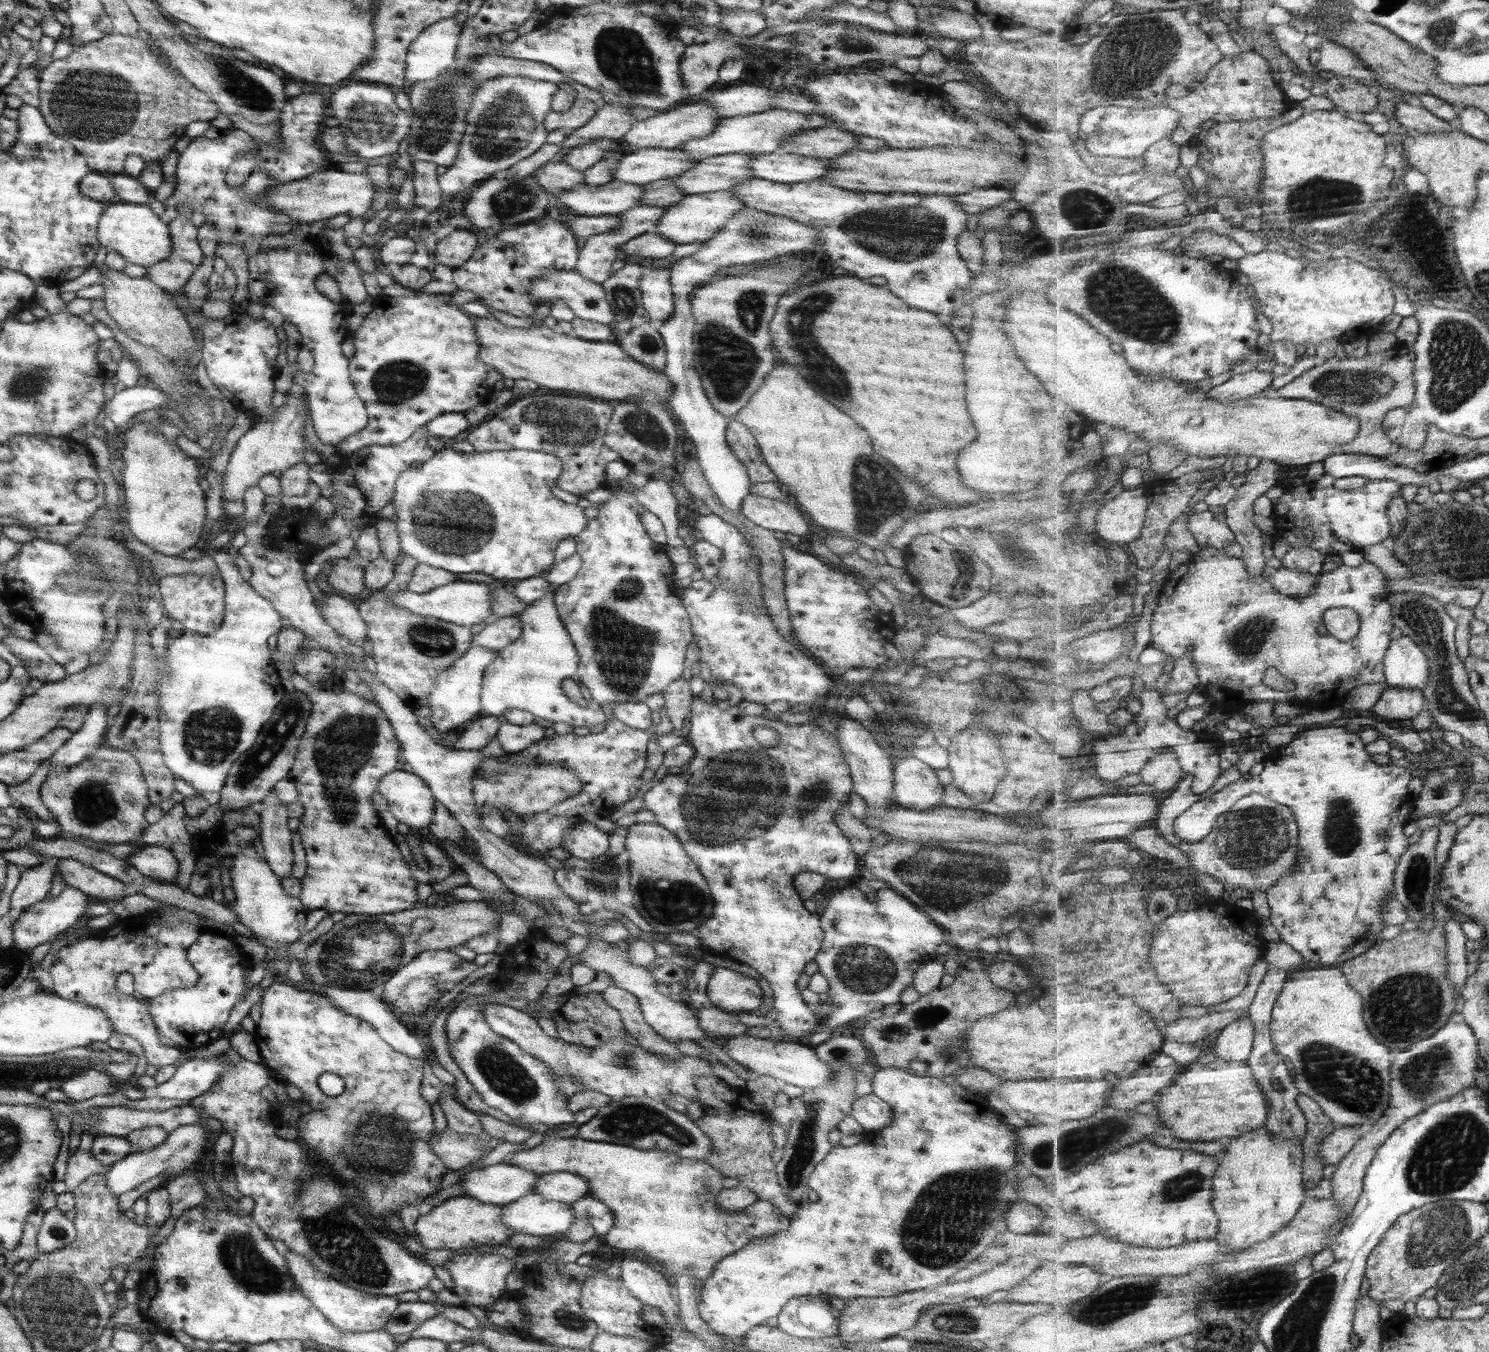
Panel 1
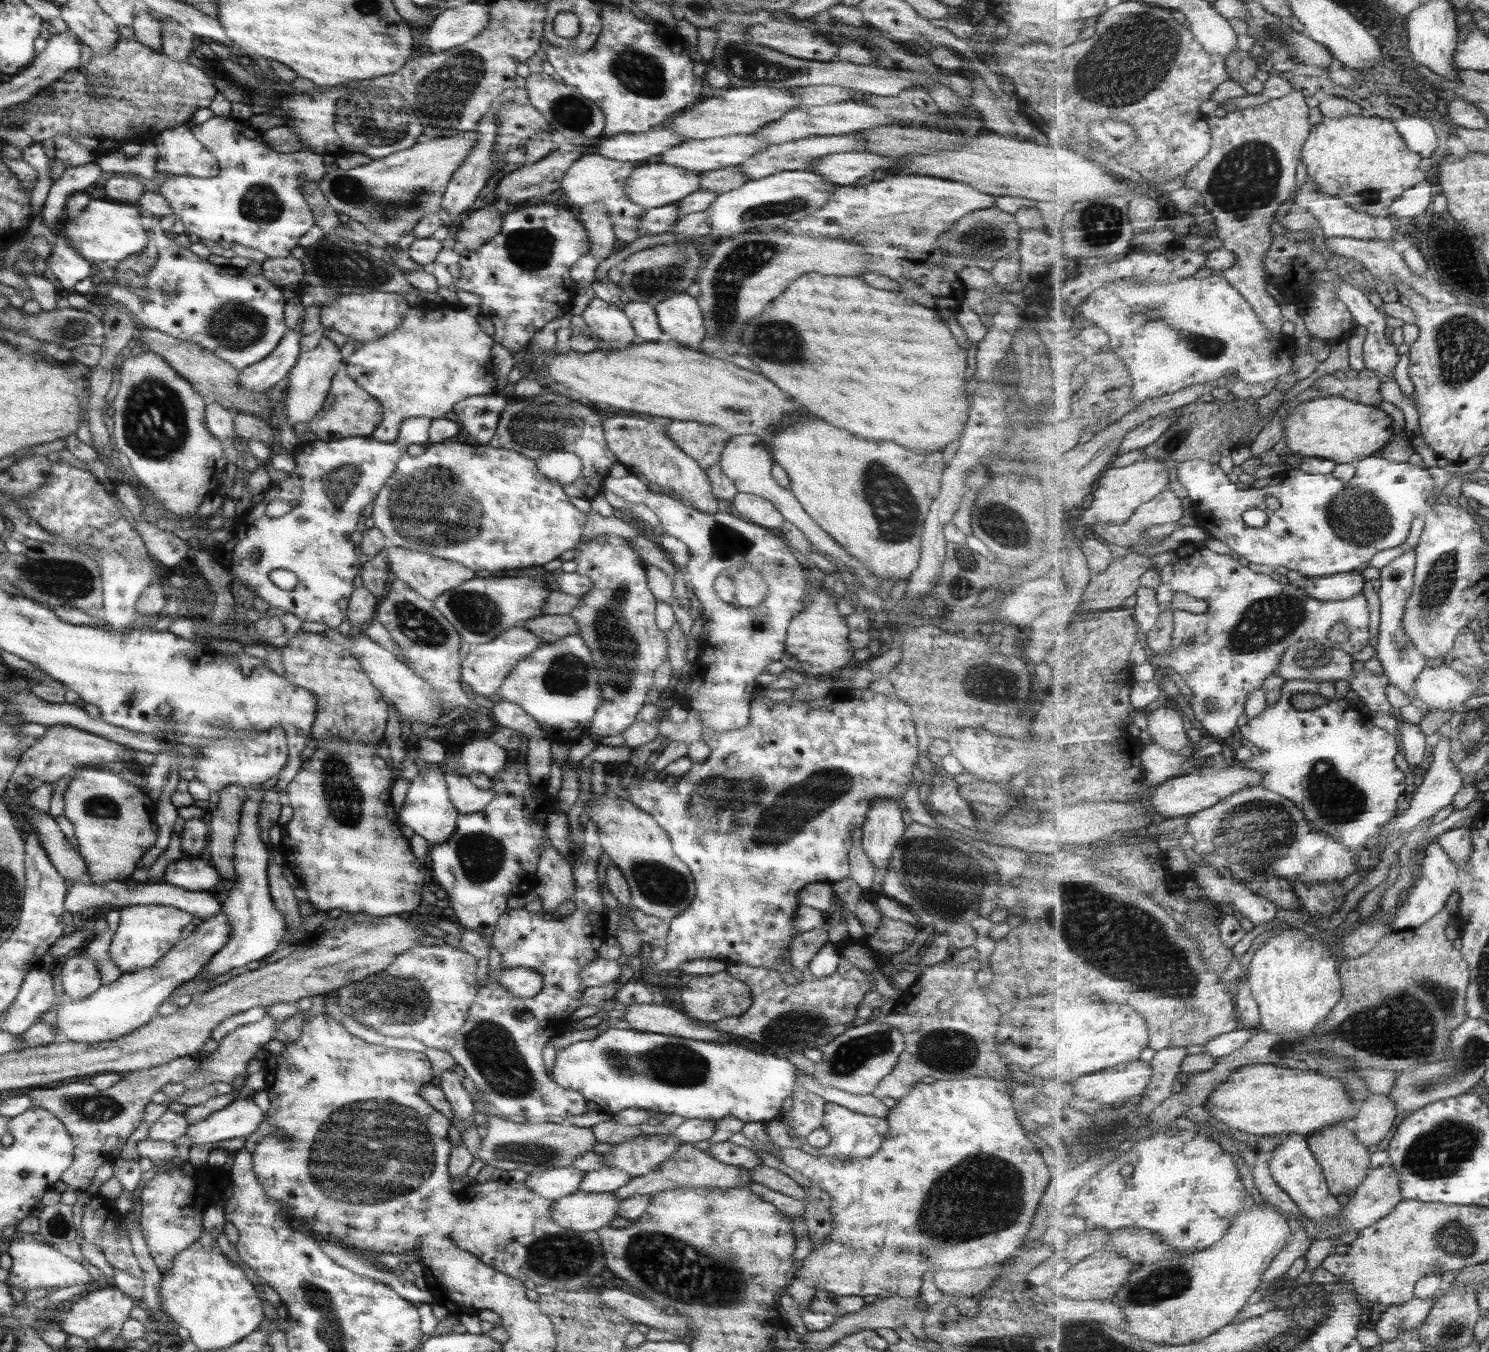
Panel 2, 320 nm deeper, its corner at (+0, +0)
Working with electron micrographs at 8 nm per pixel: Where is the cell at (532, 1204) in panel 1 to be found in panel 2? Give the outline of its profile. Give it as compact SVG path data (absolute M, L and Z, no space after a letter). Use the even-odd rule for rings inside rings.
M576 1191L552 1200L549 1220L571 1231L596 1231L609 1226L609 1222L617 1217L619 1203L611 1193Z

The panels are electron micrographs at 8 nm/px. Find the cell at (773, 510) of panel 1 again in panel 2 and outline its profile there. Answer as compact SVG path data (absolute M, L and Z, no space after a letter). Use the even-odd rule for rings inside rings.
M737 493L731 501L731 506L745 521L768 530L779 529L784 521L779 511L768 500L753 494Z

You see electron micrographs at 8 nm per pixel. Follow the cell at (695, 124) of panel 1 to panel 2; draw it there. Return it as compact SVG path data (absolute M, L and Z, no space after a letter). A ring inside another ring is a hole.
M770 86L726 87L722 90L725 94L718 97L698 100L685 109L687 112L675 116L669 122L669 128L675 134L685 139L704 139L716 136L746 135L756 132L758 128L775 122L781 118L783 112L796 106L796 98L788 88Z

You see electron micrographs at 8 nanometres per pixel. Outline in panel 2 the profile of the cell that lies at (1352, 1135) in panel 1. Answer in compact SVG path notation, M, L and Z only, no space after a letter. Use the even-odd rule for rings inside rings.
M1371 1094L1362 1103L1352 1127L1359 1142L1365 1146L1379 1145L1388 1141L1402 1117L1389 1095Z

